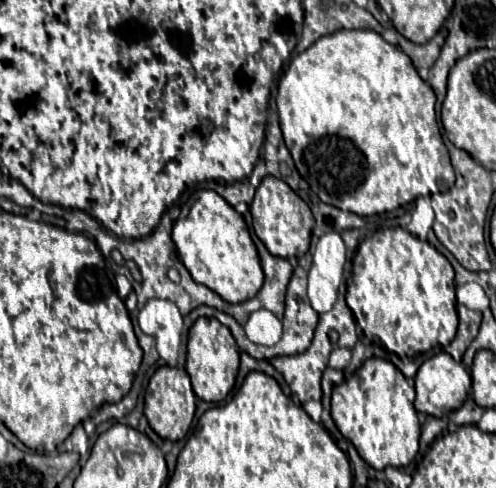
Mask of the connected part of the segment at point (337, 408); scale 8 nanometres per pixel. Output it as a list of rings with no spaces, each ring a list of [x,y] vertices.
[[[366,360],[352,380],[332,390],[332,418],[338,430],[376,470],[384,470],[386,466],[408,466],[418,454],[421,424],[414,410],[414,388],[388,360]]]

